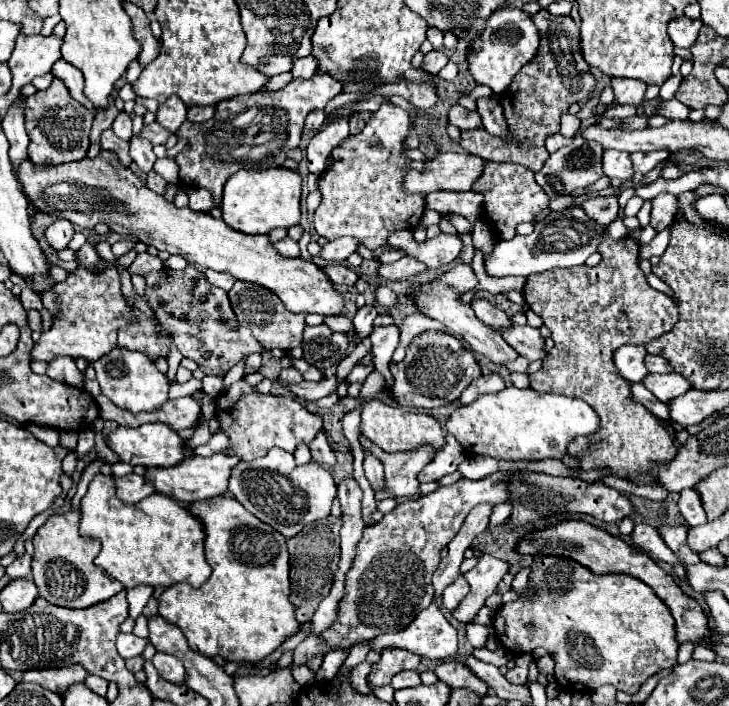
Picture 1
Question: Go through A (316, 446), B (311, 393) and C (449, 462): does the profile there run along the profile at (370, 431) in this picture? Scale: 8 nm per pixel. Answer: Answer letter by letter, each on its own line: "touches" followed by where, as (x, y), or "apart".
A: apart
B: apart
C: touches (443, 445)

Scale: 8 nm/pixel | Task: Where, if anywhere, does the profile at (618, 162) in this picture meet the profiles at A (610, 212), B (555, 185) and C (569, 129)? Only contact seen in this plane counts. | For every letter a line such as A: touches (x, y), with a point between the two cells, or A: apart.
A: apart
B: touches (601, 162)
C: apart

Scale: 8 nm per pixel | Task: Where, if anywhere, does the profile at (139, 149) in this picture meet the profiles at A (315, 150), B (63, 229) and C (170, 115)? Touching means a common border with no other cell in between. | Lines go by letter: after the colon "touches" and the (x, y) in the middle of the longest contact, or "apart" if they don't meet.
A: apart
B: apart
C: apart

